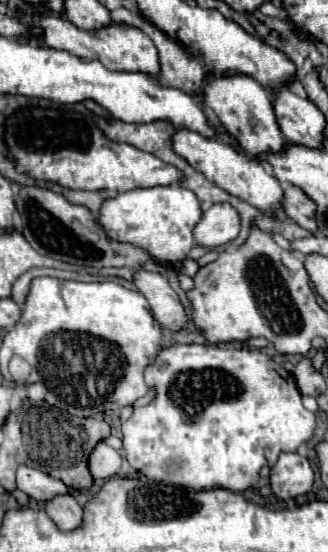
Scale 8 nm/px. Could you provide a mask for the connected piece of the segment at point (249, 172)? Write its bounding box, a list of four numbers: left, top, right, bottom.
[170,129,282,213]

